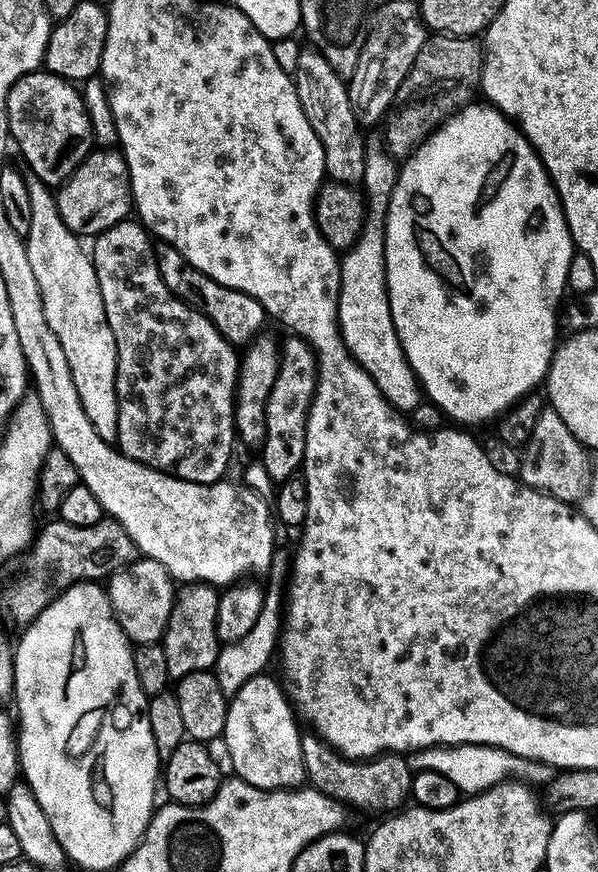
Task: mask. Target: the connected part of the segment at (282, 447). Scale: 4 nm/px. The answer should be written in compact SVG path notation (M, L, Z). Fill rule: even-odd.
M292 334L282 344L282 361L279 378L271 390L266 404L266 434L262 451L263 475L273 485L284 484L292 475L301 471L306 450L306 430L308 412L312 409L312 400L316 397L316 360L312 349L299 336Z

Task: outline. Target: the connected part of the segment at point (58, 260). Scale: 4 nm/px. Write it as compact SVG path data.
M36 194L29 195L28 201L30 202L30 230L26 237L28 243L28 252L26 252L26 259L30 262L30 270L34 270L34 282L38 282L38 290L42 298L42 320L48 323L48 328L52 331L52 336L56 339L56 344L60 347L60 352L64 355L62 359L63 367L66 372L72 375L72 388L74 391L75 399L80 401L82 410L86 412L86 418L90 418L90 422L94 426L94 430L104 440L109 442L115 441L116 431L118 430L118 402L116 401L116 343L114 342L114 334L108 325L108 319L104 313L104 303L102 302L102 290L98 286L98 274L92 265L91 255L83 248L81 237L77 236L75 232L71 232L68 227L64 225L64 220L60 216L60 210L57 201L52 201L48 196L36 196Z

